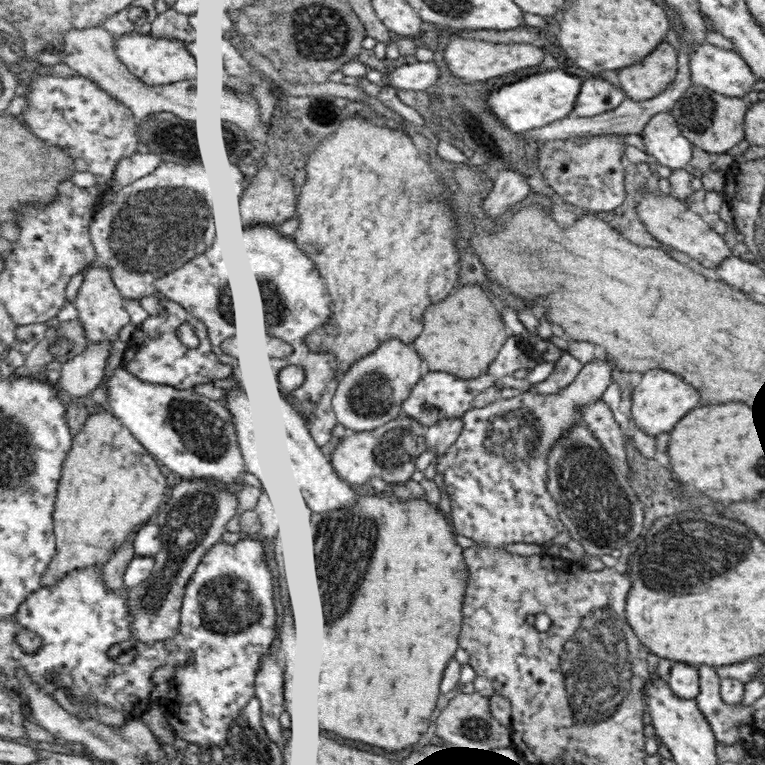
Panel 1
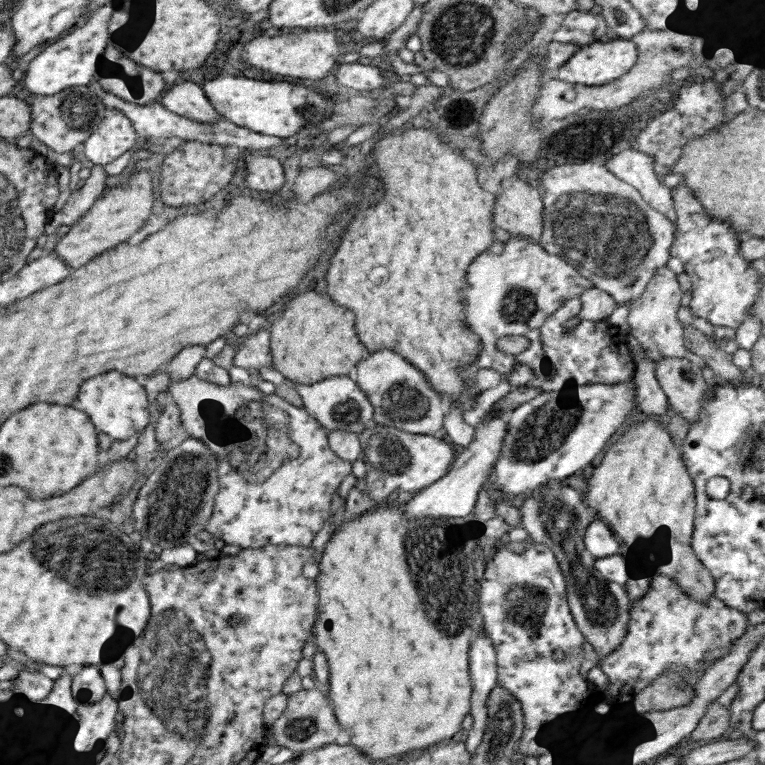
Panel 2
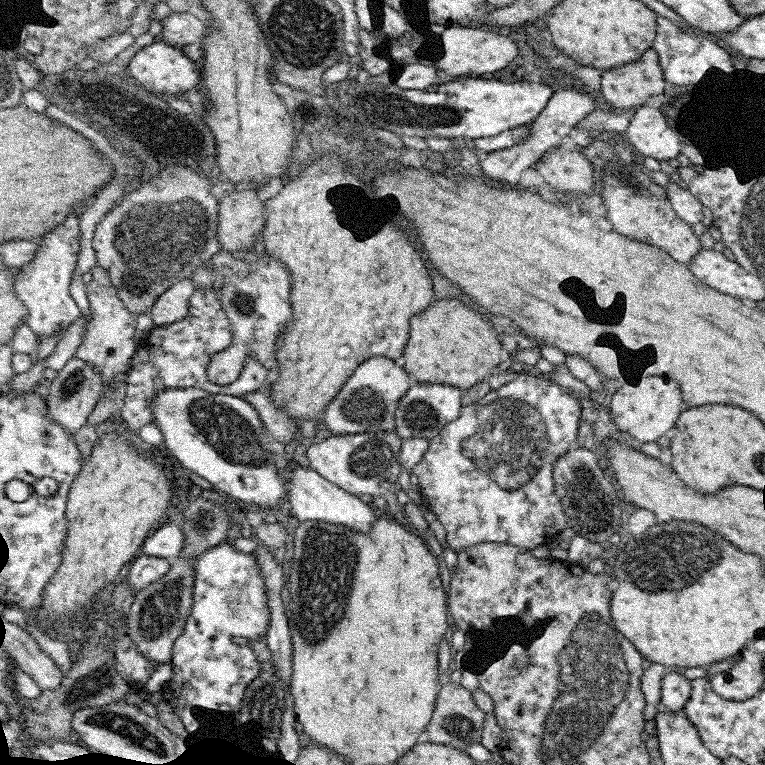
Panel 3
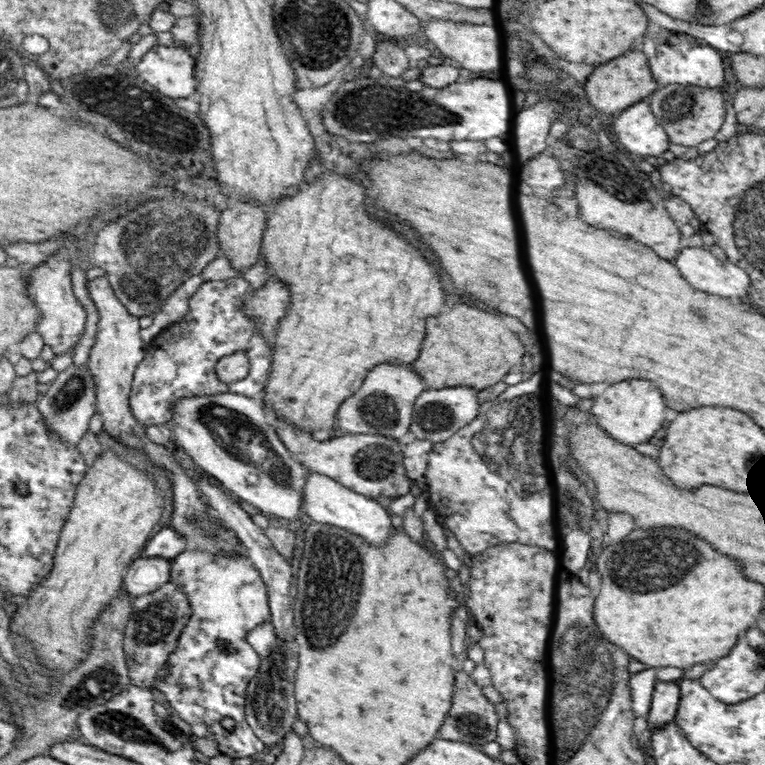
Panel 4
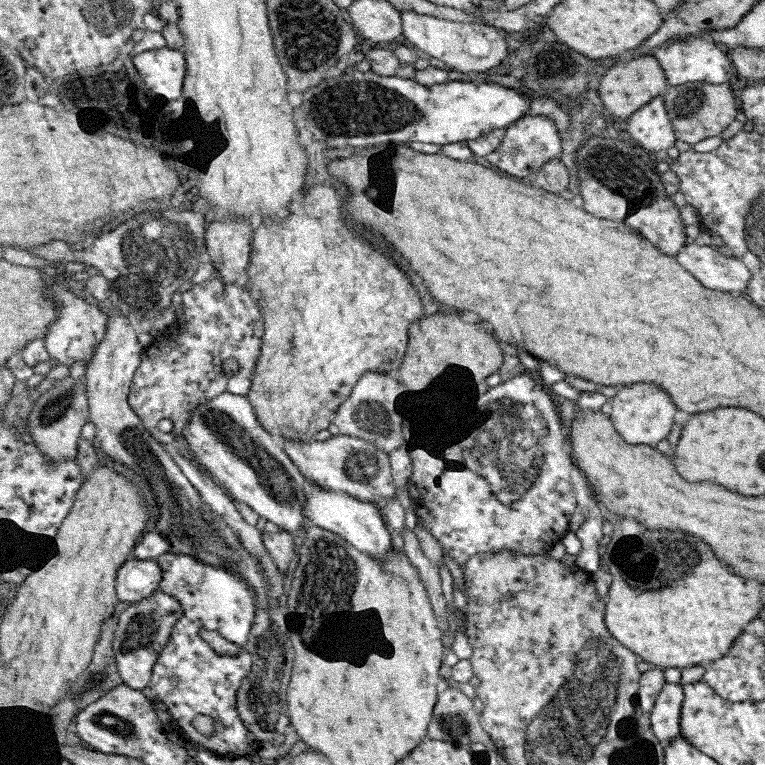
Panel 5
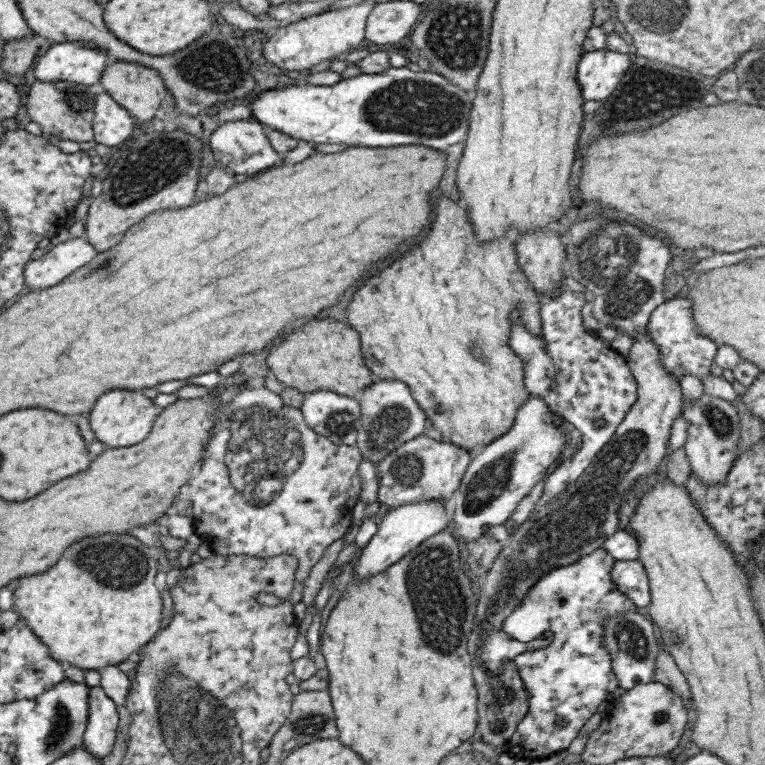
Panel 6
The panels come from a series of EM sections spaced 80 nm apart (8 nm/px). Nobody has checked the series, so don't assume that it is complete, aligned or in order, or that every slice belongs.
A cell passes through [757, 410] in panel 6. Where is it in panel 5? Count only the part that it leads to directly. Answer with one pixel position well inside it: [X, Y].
[0, 383]

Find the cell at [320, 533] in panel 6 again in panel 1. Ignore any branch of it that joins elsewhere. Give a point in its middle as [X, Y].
[496, 475]

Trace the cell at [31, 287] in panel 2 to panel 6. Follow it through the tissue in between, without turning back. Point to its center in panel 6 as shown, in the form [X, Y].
[67, 257]

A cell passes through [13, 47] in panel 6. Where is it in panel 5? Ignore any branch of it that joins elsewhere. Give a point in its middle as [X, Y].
[753, 65]

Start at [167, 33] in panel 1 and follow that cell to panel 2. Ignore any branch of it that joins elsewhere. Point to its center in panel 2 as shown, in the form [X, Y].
[582, 28]

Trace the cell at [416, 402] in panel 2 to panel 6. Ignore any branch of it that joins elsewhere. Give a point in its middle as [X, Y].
[388, 416]

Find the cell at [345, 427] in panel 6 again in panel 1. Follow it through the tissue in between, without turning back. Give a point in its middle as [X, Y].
[441, 396]

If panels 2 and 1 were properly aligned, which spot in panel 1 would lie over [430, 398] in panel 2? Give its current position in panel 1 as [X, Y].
[348, 397]

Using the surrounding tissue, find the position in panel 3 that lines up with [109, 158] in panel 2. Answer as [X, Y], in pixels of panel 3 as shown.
[655, 158]

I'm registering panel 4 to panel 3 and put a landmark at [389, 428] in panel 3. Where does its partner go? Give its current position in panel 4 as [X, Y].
[400, 427]

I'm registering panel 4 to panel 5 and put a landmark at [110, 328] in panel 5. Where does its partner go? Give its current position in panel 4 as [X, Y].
[113, 328]

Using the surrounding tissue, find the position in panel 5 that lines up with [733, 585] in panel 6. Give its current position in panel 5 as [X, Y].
[31, 585]

